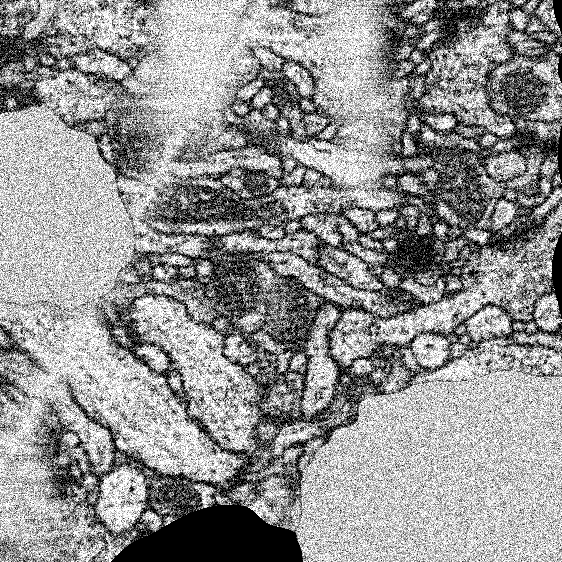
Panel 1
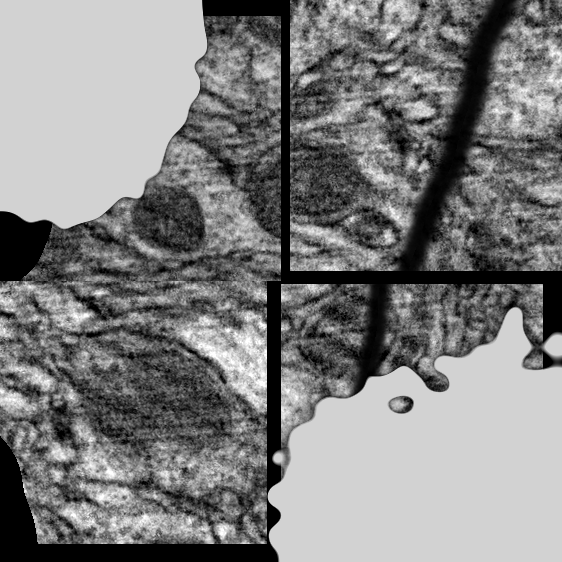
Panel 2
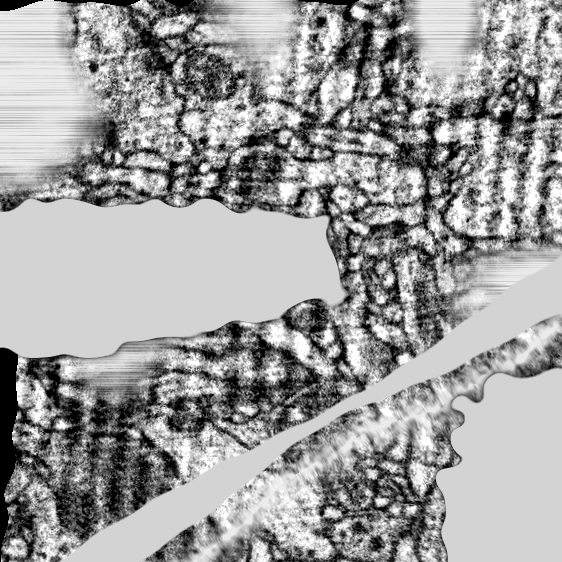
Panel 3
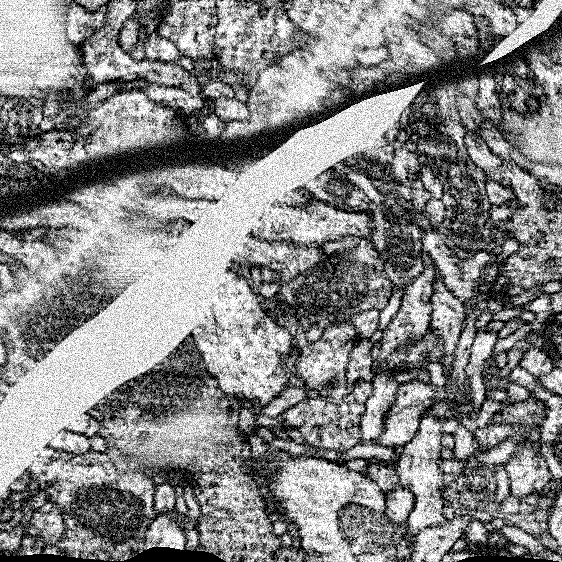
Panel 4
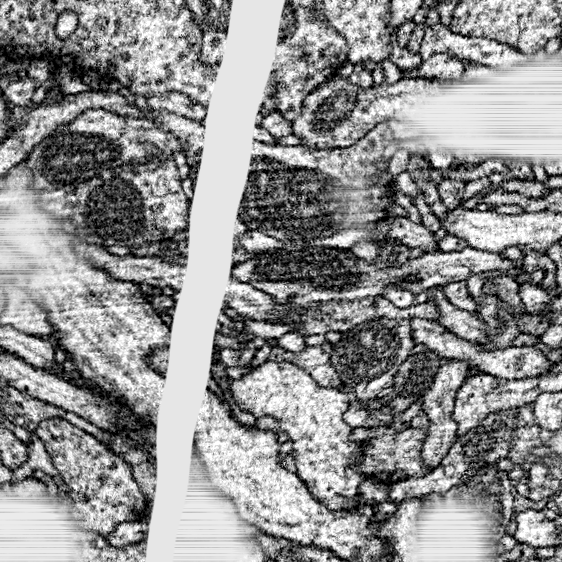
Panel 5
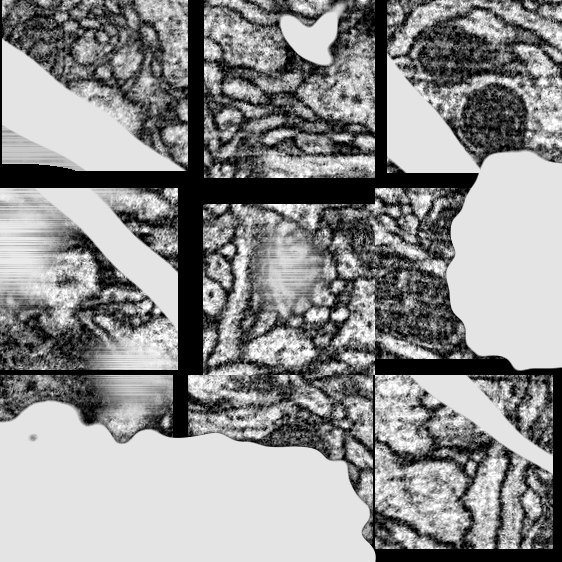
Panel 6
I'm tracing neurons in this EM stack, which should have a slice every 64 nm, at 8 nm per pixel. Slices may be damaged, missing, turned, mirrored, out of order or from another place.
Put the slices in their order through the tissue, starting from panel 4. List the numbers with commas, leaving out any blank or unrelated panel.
4, 2, 3, 6, 5, 1

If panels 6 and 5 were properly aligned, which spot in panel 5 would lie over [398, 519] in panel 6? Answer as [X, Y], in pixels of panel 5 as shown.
[332, 553]

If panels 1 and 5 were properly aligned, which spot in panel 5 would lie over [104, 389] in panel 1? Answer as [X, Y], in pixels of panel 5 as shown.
[225, 457]

